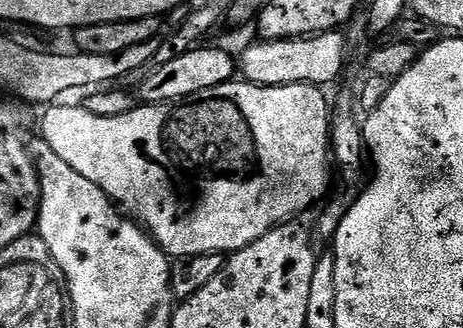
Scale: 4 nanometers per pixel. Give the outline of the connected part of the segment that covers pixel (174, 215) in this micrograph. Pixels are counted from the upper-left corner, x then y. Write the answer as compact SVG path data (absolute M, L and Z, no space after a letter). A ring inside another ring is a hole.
M233 80L218 88L206 88L206 92L186 96L178 102L140 104L122 116L94 116L94 112L85 110L80 104L52 104L45 109L48 111L40 118L38 134L46 140L46 144L50 144L50 148L54 148L54 152L58 152L58 156L62 156L62 160L66 160L66 164L70 164L70 168L74 168L74 172L78 172L78 176L86 176L86 180L98 184L102 192L106 192L113 202L123 207L155 238L165 254L173 259L201 258L203 254L227 256L254 244L254 240L266 236L266 232L270 232L275 226L281 226L282 223L300 216L303 210L310 209L320 197L323 199L329 193L330 113L328 114L328 102L324 99L324 94L325 91L321 87L307 86L305 82L289 86L256 86L253 82Z

